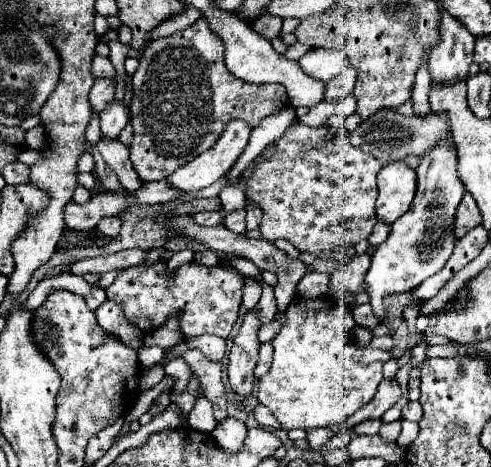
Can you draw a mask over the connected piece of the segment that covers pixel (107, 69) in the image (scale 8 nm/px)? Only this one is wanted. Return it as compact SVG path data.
M94 54L94 60L92 60L92 68L90 68L90 72L92 72L92 76L96 76L96 78L100 78L100 76L110 76L110 78L114 78L114 76L116 76L112 62L110 62L108 58L98 56L98 54Z

